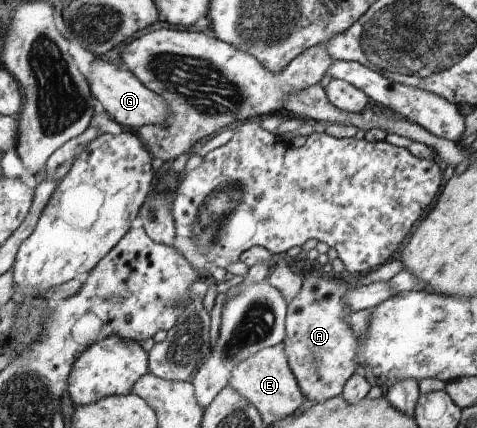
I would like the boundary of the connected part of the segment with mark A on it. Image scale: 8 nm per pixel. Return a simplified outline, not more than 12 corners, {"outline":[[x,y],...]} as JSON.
{"outline":[[310,274],[284,344],[308,401],[340,396],[361,341],[349,284]]}

